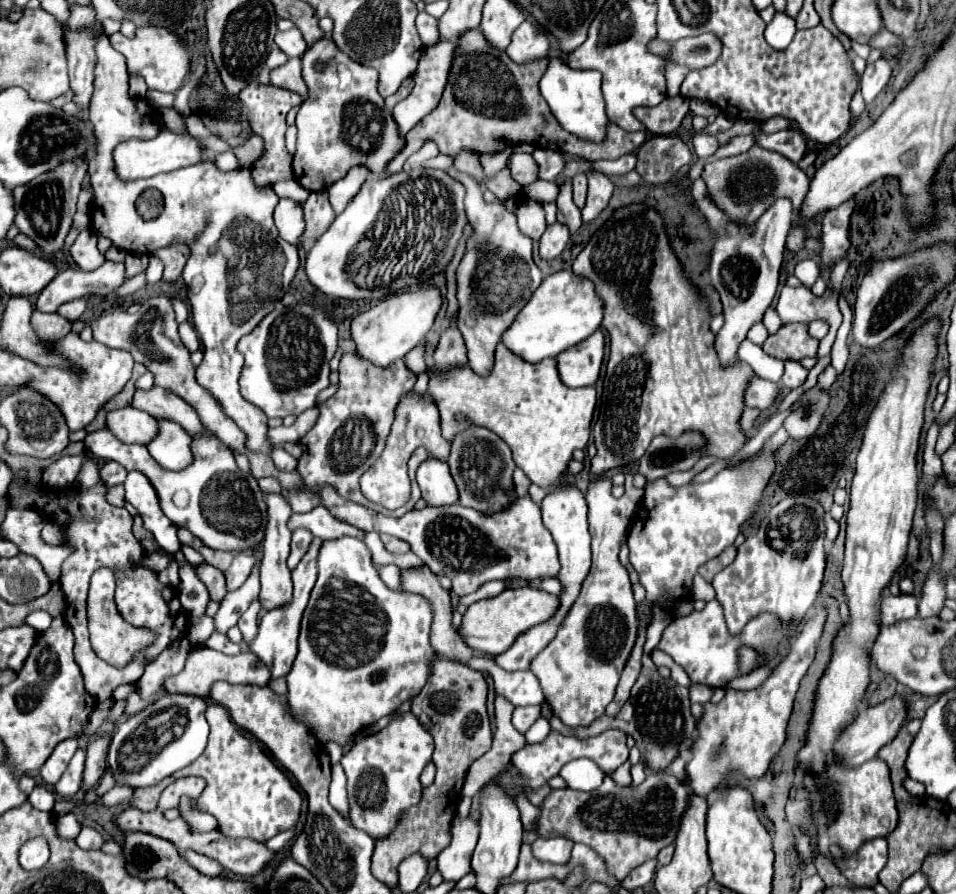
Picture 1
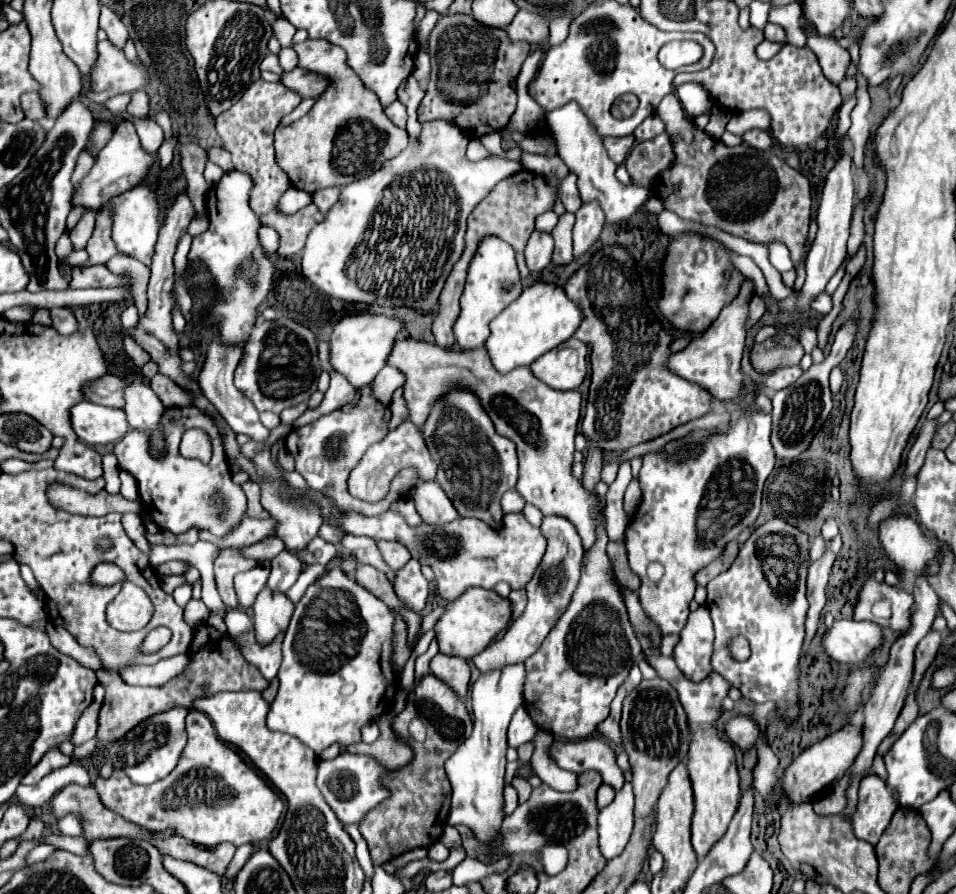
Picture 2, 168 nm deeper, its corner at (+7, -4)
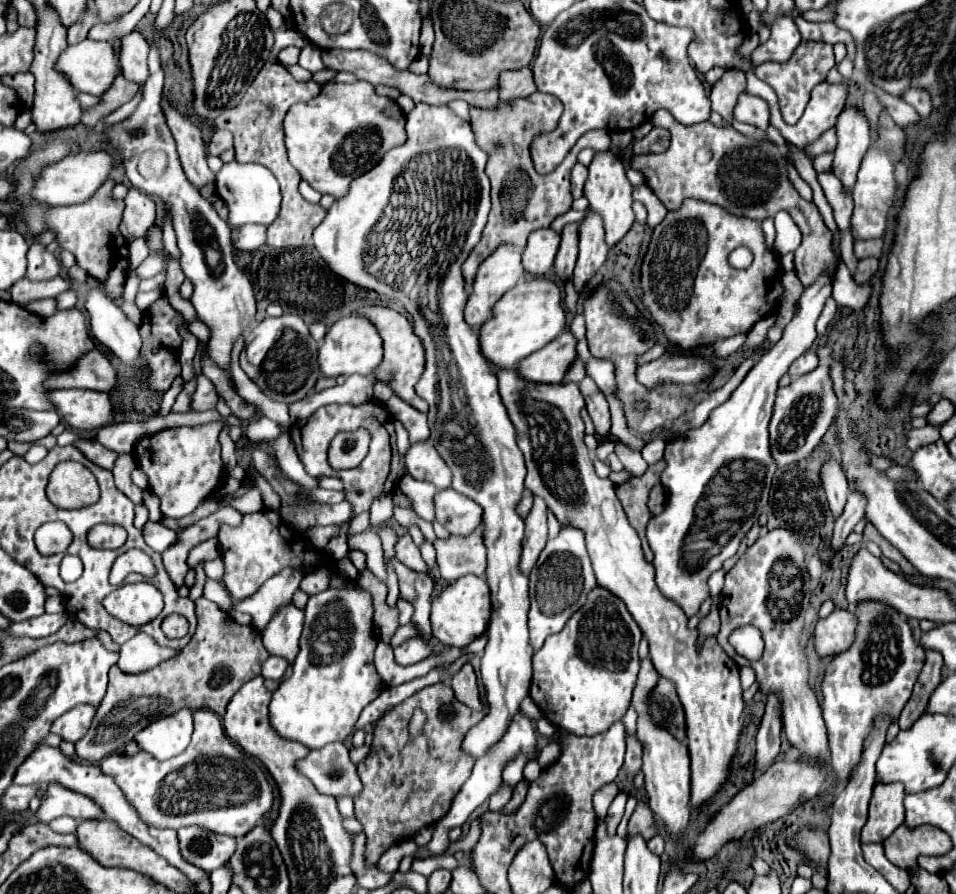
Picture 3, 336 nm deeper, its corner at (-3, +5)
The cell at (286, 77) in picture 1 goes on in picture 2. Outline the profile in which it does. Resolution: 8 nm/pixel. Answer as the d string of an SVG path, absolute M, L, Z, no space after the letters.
M296 67L290 73L284 73L282 75L282 83L286 87L294 89L296 93L300 93L302 99L318 97L330 85L330 81L324 75L320 75L320 73L308 73L306 69L300 69L300 67Z

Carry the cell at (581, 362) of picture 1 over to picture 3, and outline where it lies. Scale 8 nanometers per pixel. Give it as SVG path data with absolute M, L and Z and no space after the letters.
M570 330L562 332L562 336L554 338L542 350L530 354L524 362L520 362L518 366L520 376L526 376L526 380L548 382L548 384L564 380L572 362L578 356L576 344L578 340Z

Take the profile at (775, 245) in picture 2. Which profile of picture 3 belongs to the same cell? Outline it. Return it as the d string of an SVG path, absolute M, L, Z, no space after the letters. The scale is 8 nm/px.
M778 212L774 216L774 224L776 224L776 246L774 246L776 252L780 256L784 256L788 252L796 252L796 248L800 244L800 228L790 218L790 214Z

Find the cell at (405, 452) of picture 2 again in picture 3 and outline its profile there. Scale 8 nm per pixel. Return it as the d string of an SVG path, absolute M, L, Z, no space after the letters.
M420 440L410 444L406 450L406 470L412 474L416 480L428 480L436 488L450 488L450 468L442 460L442 456L436 452L434 444L430 440Z

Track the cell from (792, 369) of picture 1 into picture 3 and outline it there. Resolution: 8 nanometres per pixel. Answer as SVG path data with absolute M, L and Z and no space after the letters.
M806 352L806 354L802 354L798 360L792 362L788 374L790 374L790 378L798 378L798 376L802 376L802 374L812 372L816 366L818 366L816 354L814 354L814 352Z

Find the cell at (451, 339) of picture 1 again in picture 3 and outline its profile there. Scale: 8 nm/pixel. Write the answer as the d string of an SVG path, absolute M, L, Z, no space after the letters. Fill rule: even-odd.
M530 94L528 98L514 100L508 104L500 104L496 110L470 110L474 120L474 132L478 146L488 152L488 164L486 174L492 184L492 210L488 216L488 224L482 232L482 240L474 246L466 262L462 264L462 274L466 280L466 290L472 290L472 282L476 276L478 266L486 256L494 252L494 248L502 242L514 244L518 250L526 248L528 234L536 228L550 226L550 222L568 212L572 206L572 192L570 192L570 170L576 164L576 156L584 148L592 150L608 150L610 148L610 136L606 130L590 130L584 136L578 138L574 148L566 154L562 164L558 164L550 174L538 174L530 156L532 140L538 134L552 132L558 126L558 120L562 116L562 102L552 94ZM494 144L504 144L500 150L494 150ZM522 184L528 192L528 196L522 200Z

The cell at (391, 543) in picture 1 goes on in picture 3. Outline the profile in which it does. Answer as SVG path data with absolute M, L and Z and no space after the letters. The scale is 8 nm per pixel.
M404 534L404 536L398 538L398 542L396 542L396 558L398 558L402 564L406 564L408 568L412 568L412 570L428 572L424 560L422 560L422 556L420 556L420 550L418 550L416 544L412 542L410 534Z

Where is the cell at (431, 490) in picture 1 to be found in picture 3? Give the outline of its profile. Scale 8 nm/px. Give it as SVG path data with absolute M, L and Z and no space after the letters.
M452 488L438 490L434 496L436 520L450 534L470 534L482 522L482 508Z

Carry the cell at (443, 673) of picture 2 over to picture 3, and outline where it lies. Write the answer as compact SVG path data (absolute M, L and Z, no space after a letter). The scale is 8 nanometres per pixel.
M464 664L460 668L460 672L456 672L456 676L452 678L452 690L456 694L456 698L460 702L464 702L468 708L472 710L480 710L482 708L482 700L480 700L480 692L478 692L478 684L476 684L476 674L472 664Z

